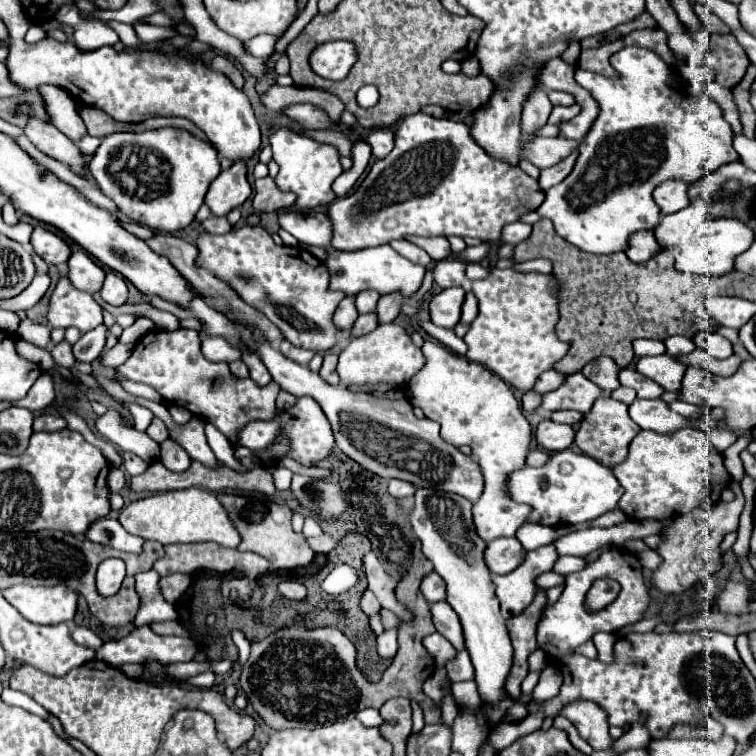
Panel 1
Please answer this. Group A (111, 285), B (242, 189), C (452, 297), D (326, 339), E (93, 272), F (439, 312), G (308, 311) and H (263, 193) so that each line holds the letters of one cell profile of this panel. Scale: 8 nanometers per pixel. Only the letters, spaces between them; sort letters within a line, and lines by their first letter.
A
B
C F
D G
E
H

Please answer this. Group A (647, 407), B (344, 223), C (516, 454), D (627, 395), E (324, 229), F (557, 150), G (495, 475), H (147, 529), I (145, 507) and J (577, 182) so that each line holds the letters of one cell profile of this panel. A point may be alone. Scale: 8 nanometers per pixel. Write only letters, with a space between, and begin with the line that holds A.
A
B
C G
D
E
F
H I
J

